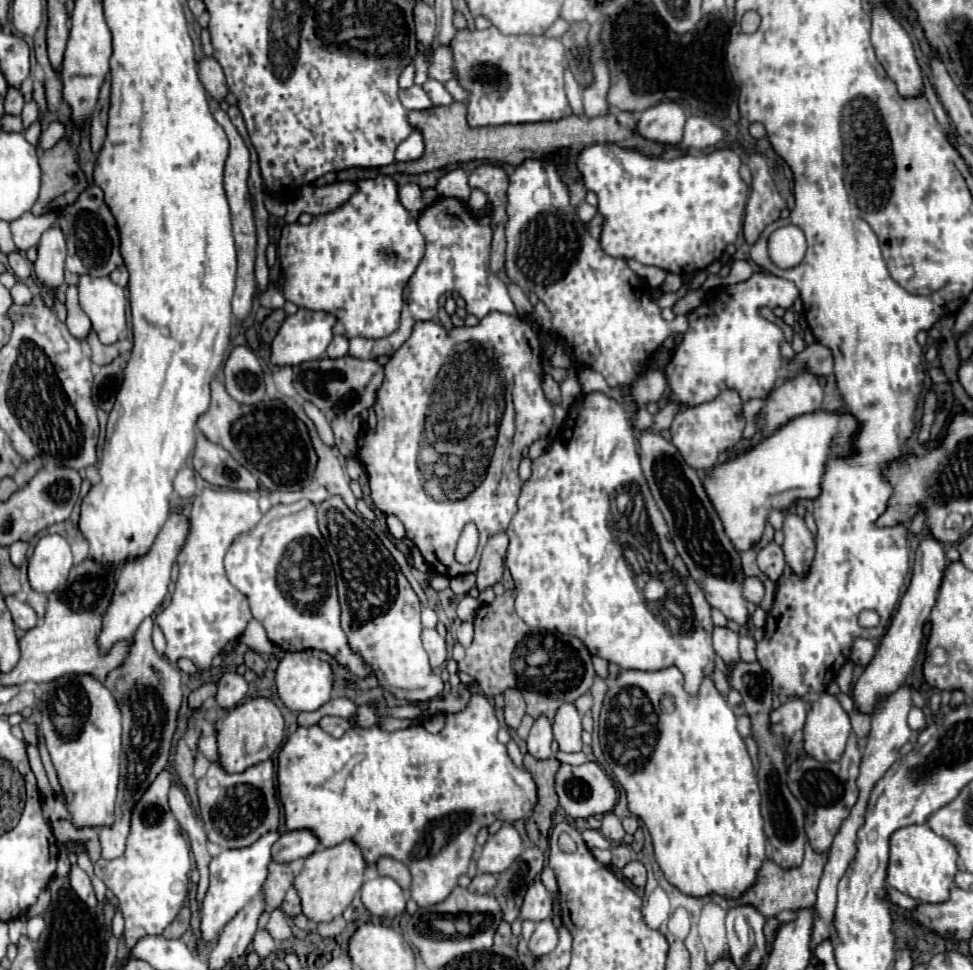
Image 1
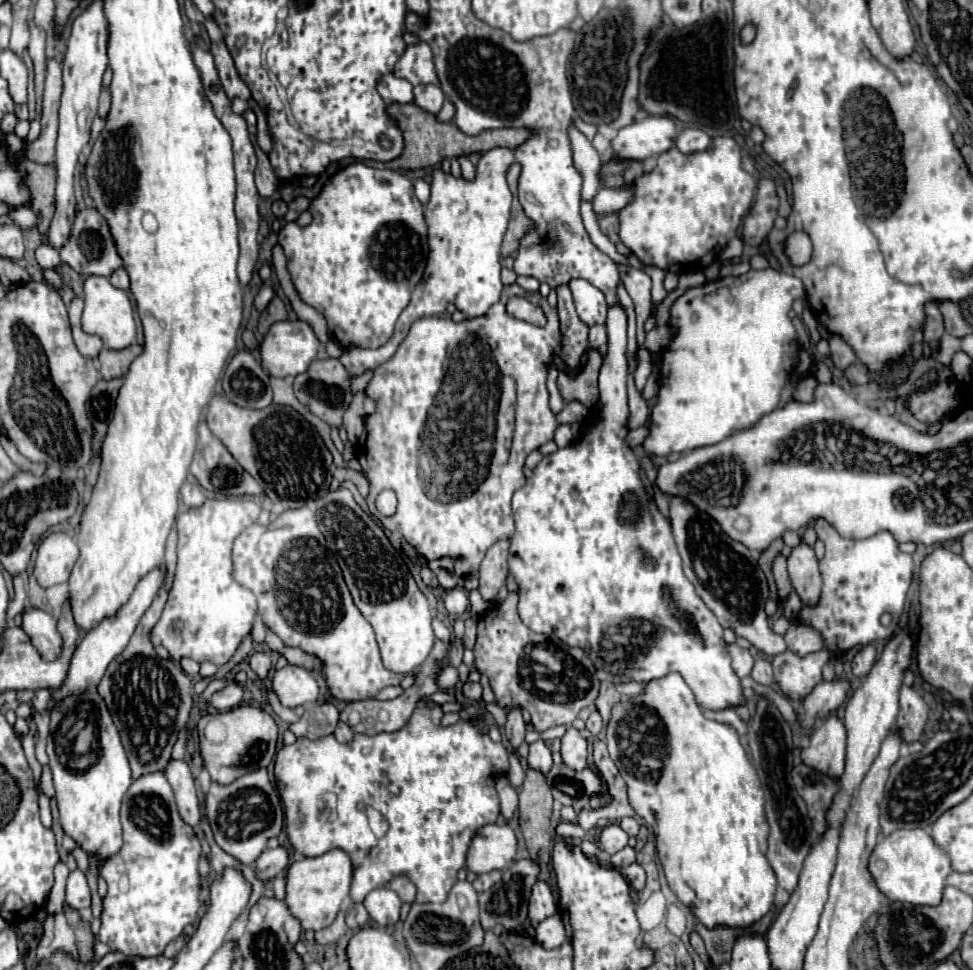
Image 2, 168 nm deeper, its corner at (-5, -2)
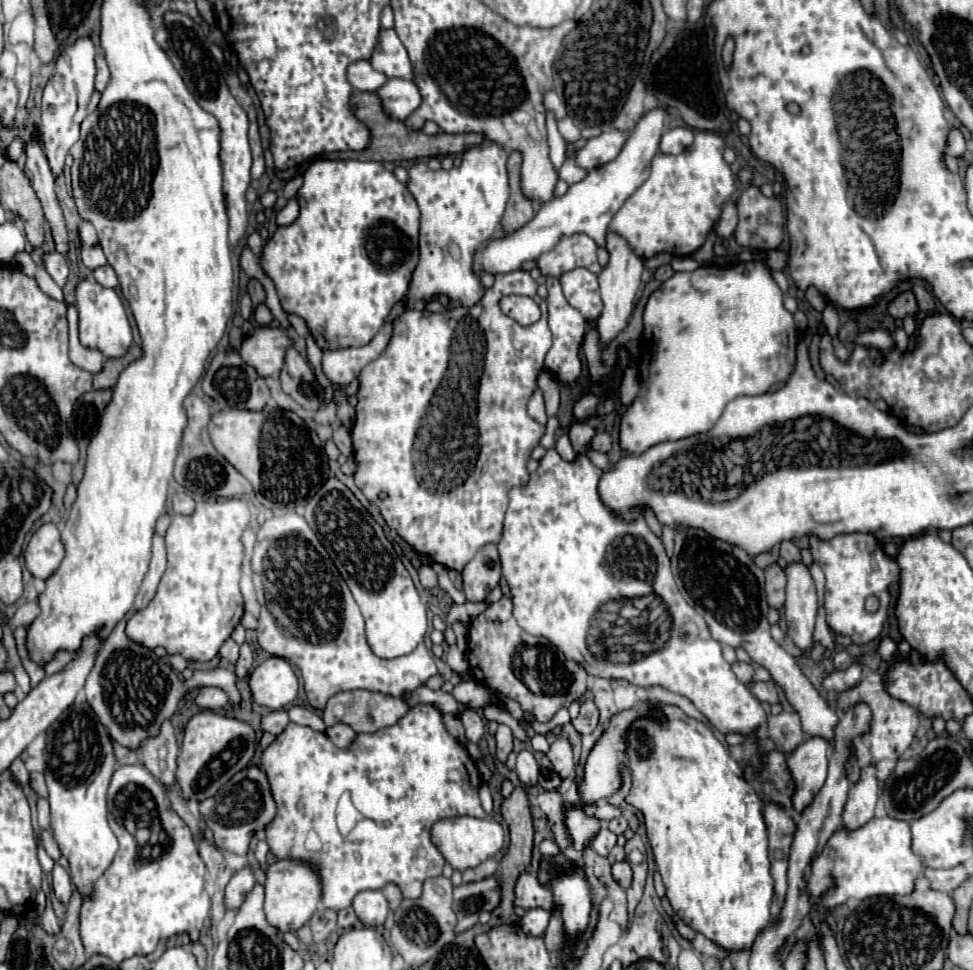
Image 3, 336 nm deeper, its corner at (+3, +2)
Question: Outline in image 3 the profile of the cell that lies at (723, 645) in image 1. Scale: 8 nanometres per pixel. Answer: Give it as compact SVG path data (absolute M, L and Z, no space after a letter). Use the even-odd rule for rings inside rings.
M735 662L735 664L733 664L733 672L735 672L735 676L737 676L743 684L747 684L747 686L753 684L753 668L751 668L751 664Z

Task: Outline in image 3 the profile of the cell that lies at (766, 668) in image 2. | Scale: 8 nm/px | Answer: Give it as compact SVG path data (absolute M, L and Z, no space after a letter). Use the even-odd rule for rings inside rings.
M755 682L753 688L751 688L751 694L759 702L767 702L767 704L777 704L779 702L779 692L777 692L773 682Z

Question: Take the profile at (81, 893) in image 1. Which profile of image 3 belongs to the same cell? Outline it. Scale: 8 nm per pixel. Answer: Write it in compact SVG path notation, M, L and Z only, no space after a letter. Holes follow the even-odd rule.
M55 864L53 868L53 892L55 896L63 902L63 904L69 904L69 898L71 898L71 892L73 892L73 884L71 884L71 876L67 870L63 870L61 866Z

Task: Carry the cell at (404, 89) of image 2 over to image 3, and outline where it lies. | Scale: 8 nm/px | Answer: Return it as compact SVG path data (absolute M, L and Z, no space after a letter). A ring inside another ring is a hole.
M357 60L355 64L351 64L351 68L347 68L347 80L359 92L375 92L385 84L387 76L373 70L367 60Z

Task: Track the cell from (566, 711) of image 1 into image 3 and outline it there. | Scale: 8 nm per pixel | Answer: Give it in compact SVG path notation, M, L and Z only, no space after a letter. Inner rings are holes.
M555 738L549 752L547 752L547 758L551 760L555 772L561 776L561 778L567 778L573 768L575 768L575 760L573 760L573 750L571 750L571 744L569 740L565 738Z

